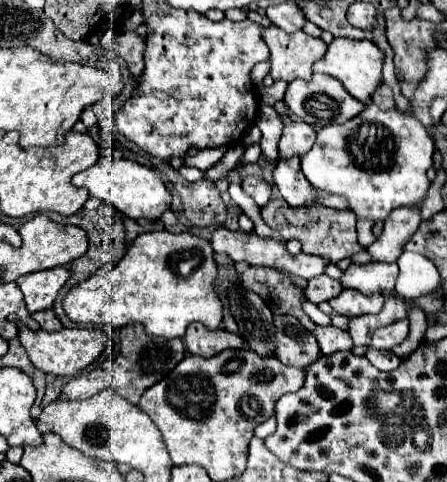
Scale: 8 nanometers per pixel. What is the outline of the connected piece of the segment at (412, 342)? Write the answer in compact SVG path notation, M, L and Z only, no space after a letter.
M409 307L407 313L409 313L409 321L411 321L409 335L407 335L407 339L403 343L399 343L397 347L391 349L401 359L409 357L425 341L425 329L427 329L427 317L419 307Z

